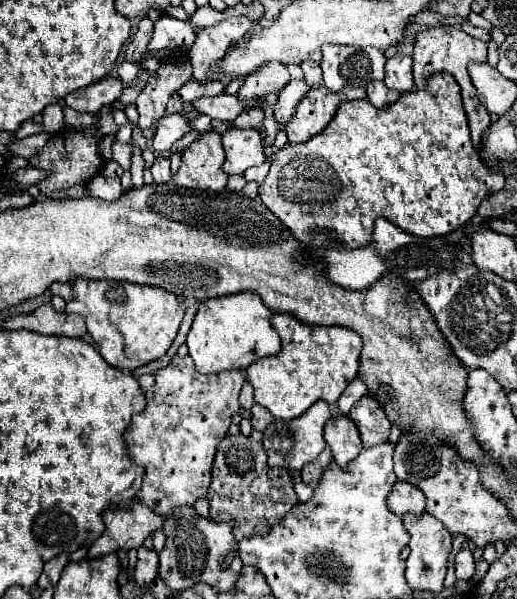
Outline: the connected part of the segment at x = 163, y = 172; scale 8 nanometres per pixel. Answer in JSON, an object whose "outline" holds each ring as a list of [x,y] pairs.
{"outline":[[[158,157],[154,165],[150,167],[150,173],[156,183],[168,183],[170,181],[170,159],[168,157]]]}

